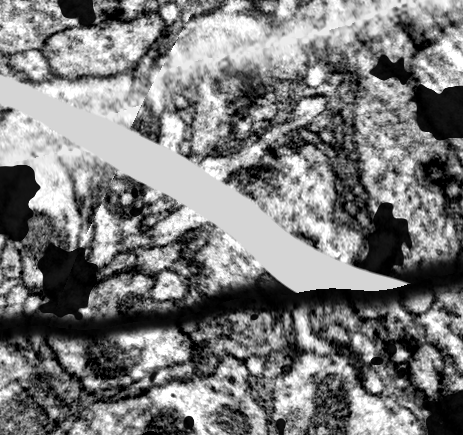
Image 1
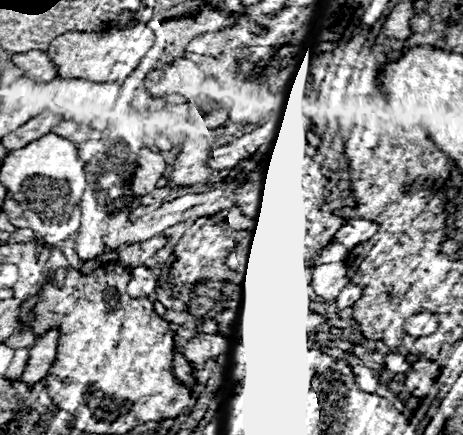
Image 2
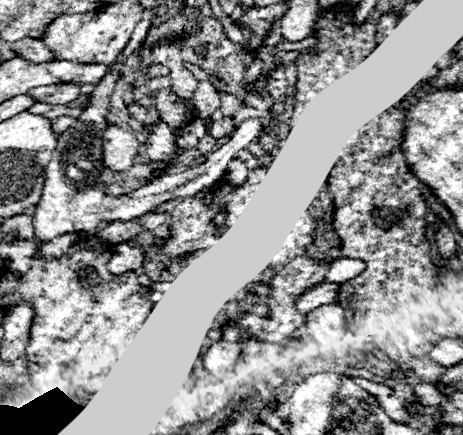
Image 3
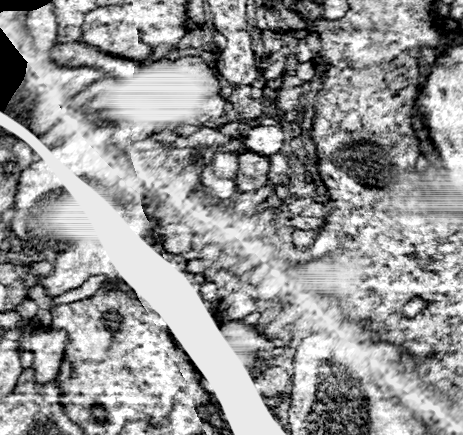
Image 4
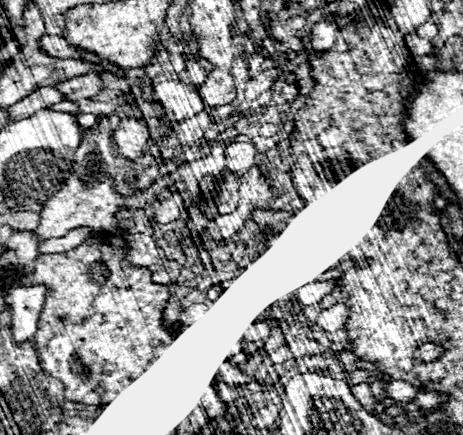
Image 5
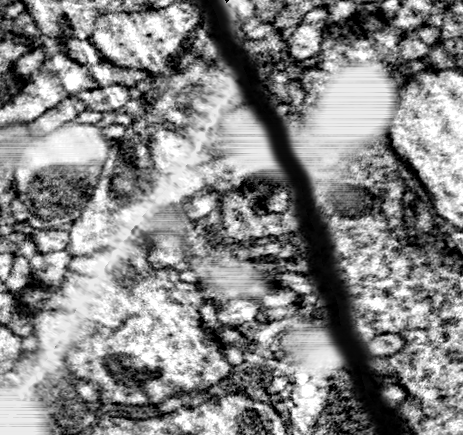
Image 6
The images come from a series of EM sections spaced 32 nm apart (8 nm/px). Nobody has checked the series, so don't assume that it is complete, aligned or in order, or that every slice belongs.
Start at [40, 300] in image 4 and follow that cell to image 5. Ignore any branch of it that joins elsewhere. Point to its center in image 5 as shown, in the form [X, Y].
[27, 249]

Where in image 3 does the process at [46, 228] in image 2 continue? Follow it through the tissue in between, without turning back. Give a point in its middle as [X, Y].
[11, 154]

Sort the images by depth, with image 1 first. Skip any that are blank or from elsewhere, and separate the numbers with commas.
1, 2, 3, 6, 5, 4

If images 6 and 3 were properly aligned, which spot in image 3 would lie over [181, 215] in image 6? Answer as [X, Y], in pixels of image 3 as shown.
[140, 226]

